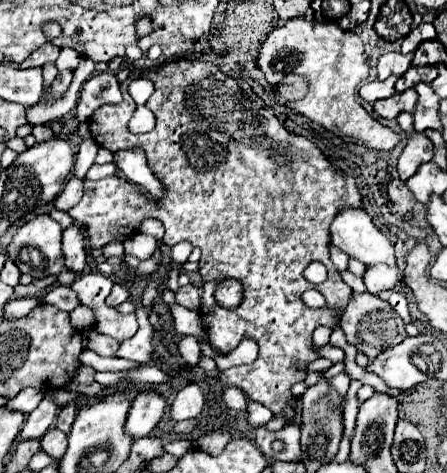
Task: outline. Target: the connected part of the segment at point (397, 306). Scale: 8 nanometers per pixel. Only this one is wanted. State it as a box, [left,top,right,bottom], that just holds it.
[389,293,411,323]

